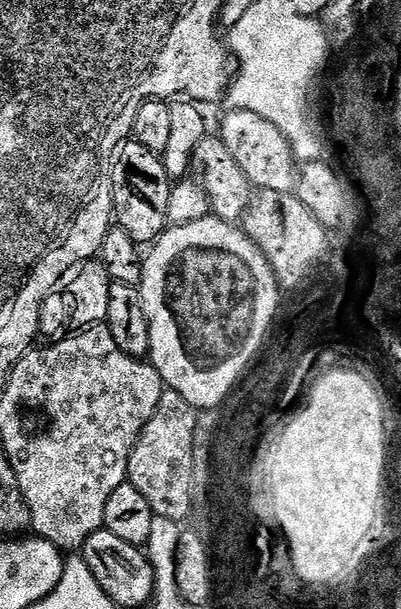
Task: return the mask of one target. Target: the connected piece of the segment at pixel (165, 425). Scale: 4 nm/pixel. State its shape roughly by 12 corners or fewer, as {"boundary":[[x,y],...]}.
{"boundary":[[164,391],[130,454],[127,483],[156,517],[193,515],[198,421]]}

